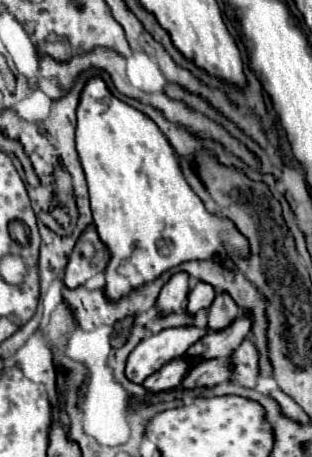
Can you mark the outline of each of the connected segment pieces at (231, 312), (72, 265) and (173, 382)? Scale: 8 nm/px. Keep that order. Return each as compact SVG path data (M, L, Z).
M220 293L216 295L214 303L208 309L208 329L210 331L222 331L232 325L232 321L238 319L238 307L230 299L230 295Z
M90 225L82 233L82 237L78 239L78 243L70 255L66 275L64 275L64 285L68 289L82 287L90 277L104 271L104 267L108 265L108 259L110 259L108 249L98 239L94 225Z
M178 357L172 359L170 363L166 363L162 369L158 369L156 373L152 373L142 385L144 389L148 389L150 393L162 393L168 389L174 389L180 385L180 381L186 377L190 369L190 359L186 357Z

